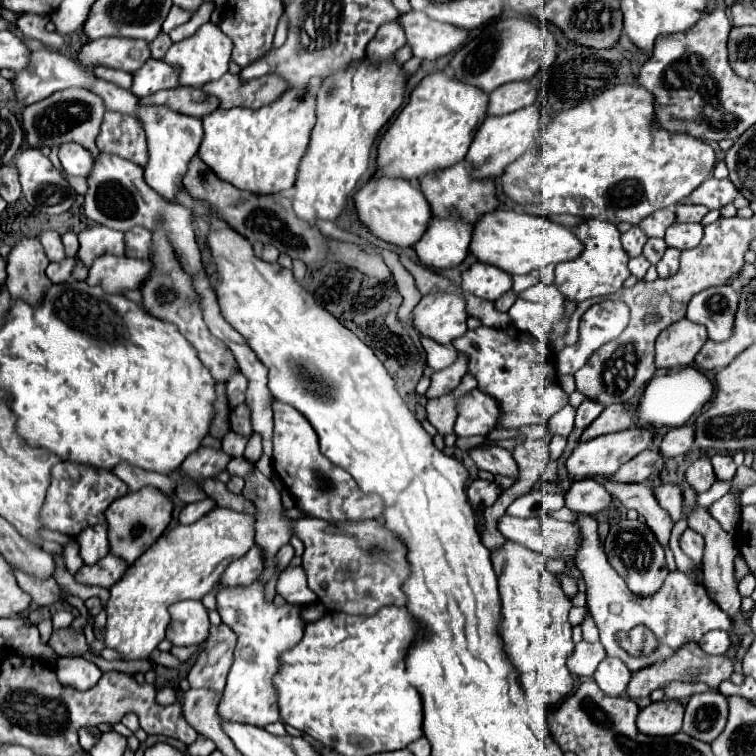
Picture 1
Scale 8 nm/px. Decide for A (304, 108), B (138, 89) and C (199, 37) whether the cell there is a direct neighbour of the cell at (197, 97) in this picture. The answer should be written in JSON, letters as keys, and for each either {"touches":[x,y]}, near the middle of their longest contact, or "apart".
{"A":{"touches":[210,112]},"B":{"touches":[158,91]},"C":{"touches":[189,86]}}

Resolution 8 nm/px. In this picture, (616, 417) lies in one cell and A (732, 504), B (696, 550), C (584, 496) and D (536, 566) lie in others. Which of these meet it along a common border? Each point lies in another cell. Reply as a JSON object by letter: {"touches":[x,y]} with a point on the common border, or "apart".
{"A":"apart","B":"apart","C":"apart","D":"apart"}

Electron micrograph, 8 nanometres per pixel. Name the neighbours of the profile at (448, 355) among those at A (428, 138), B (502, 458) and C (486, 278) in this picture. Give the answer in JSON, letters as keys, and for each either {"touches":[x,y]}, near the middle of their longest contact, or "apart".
{"A":"apart","B":"apart","C":"apart"}

